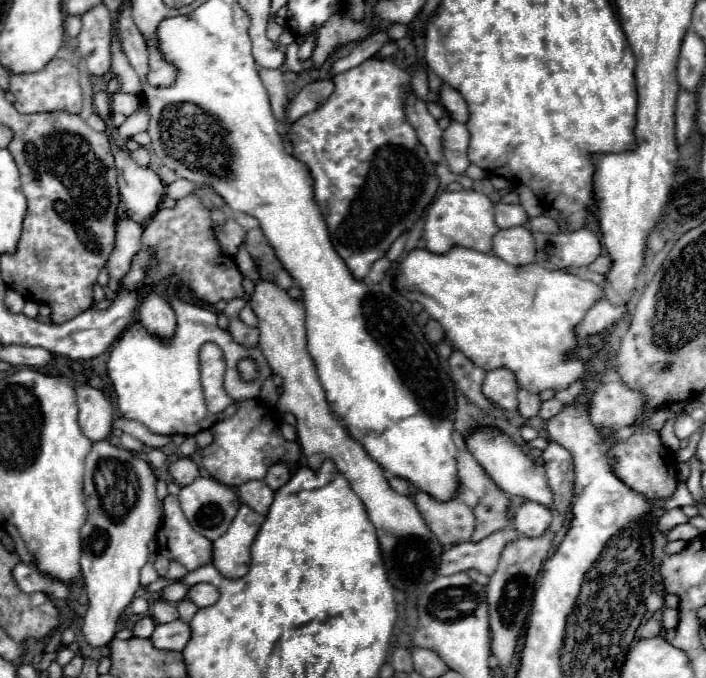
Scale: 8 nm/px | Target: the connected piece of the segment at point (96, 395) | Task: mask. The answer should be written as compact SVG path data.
M80 385L76 389L78 393L78 423L82 433L92 441L104 441L112 429L112 417L114 417L114 407L106 399L106 395L98 389L92 389L88 385Z

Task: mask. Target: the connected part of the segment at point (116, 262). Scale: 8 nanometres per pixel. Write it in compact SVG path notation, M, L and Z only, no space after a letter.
M124 215L116 225L116 247L106 263L108 269L108 287L118 293L122 289L124 275L130 271L134 255L142 249L140 237L144 227L136 223L130 215Z

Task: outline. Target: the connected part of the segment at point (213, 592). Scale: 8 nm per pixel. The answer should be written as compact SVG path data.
M198 583L188 591L188 599L198 607L210 607L218 601L218 597L220 597L218 589L210 583Z

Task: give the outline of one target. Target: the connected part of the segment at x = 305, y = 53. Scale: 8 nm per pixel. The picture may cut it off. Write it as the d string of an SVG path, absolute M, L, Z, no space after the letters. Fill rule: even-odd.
M315 34L307 35L305 41L300 45L299 48L298 57L300 60L305 61L312 56L315 39Z

